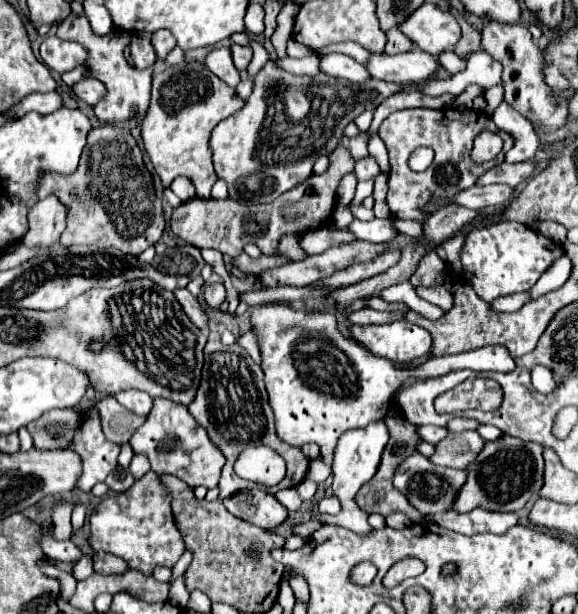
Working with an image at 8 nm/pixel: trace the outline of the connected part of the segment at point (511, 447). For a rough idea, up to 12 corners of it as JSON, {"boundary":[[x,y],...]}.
{"boundary":[[502,436],[466,470],[454,510],[518,512],[542,488],[542,446]]}

